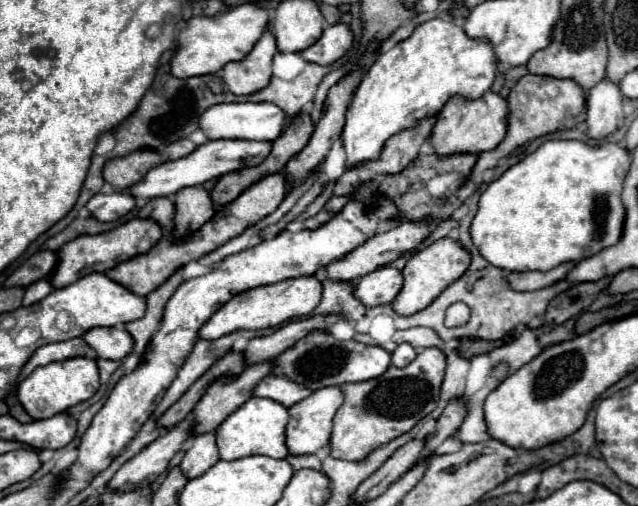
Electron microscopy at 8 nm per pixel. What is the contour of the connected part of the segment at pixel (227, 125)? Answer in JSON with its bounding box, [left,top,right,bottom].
[200,103,286,141]

